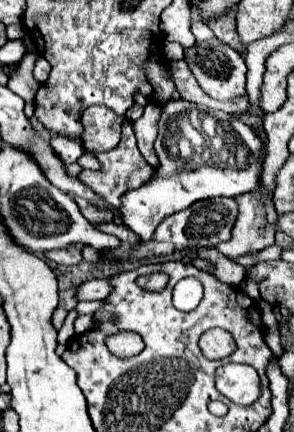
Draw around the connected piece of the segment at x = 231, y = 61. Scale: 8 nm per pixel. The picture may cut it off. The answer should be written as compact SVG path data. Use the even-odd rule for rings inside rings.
M219 39L205 41L205 45L197 43L195 47L185 49L185 61L189 63L197 83L201 85L201 89L209 97L213 97L217 101L235 101L239 97L247 95L247 89L245 89L245 73L247 73L245 59L239 51L235 51L233 47L221 43Z

